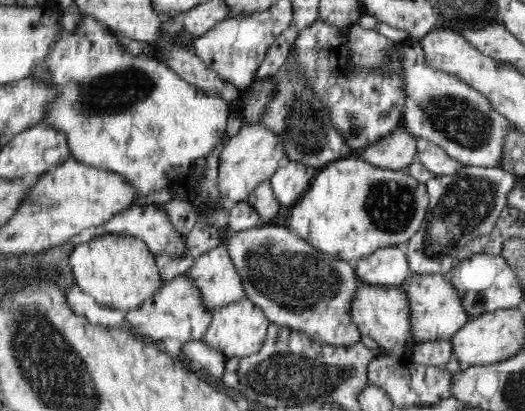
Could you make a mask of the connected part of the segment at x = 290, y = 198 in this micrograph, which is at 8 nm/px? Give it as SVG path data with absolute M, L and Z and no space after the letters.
M284 161L270 179L274 197L281 206L292 206L308 189L317 169L312 169L296 161Z

